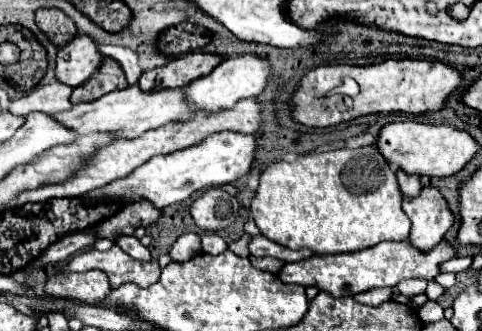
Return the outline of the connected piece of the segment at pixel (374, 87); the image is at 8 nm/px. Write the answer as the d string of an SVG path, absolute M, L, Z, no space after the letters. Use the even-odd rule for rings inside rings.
M386 59L382 63L366 67L350 65L324 65L306 73L294 93L294 119L308 127L330 127L340 121L352 121L354 117L368 113L434 113L444 109L450 95L462 87L464 75L460 69L428 59ZM342 77L352 77L360 85L356 97L348 95L328 95L334 87L342 83Z

